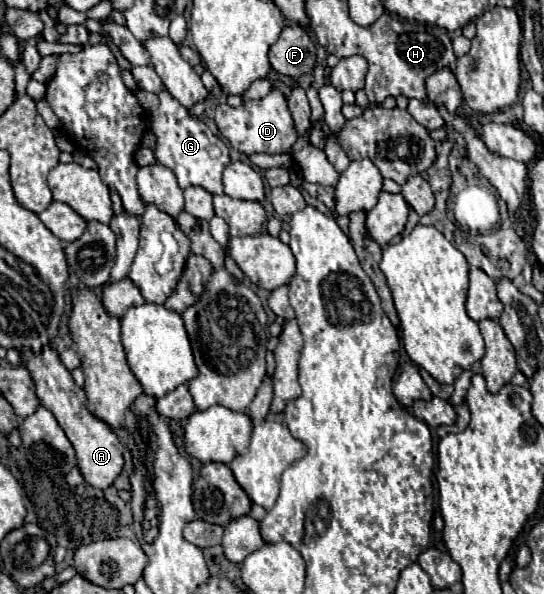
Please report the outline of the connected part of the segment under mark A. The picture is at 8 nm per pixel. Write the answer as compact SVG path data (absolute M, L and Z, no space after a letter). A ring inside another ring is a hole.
M44 350L40 352L40 356L32 356L32 352L22 352L22 356L26 358L26 368L30 370L36 382L36 396L40 398L42 406L46 406L54 414L54 418L66 432L68 440L72 442L76 450L76 458L78 458L78 468L84 480L92 488L100 488L100 490L108 488L124 468L124 454L122 454L124 448L118 436L110 430L108 424L104 424L102 420L98 420L94 414L88 412L84 390L76 386L70 372L62 366L62 362L58 360L54 352Z

